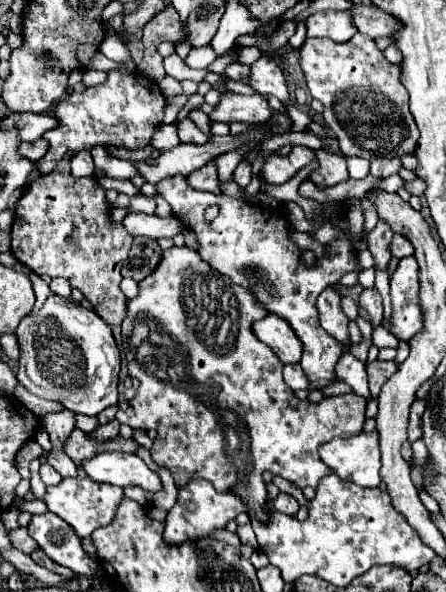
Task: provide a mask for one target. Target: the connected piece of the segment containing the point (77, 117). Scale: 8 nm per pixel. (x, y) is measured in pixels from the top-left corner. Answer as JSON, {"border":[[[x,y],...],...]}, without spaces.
{"border":[[[110,71],[108,81],[104,85],[88,87],[84,93],[72,93],[70,97],[58,101],[52,107],[54,117],[58,119],[58,127],[46,131],[42,135],[48,141],[48,153],[36,163],[42,175],[54,171],[56,163],[62,159],[66,151],[82,151],[92,149],[96,145],[110,149],[142,149],[150,145],[152,133],[162,123],[166,99],[160,89],[146,77],[132,77],[128,73]]]}

